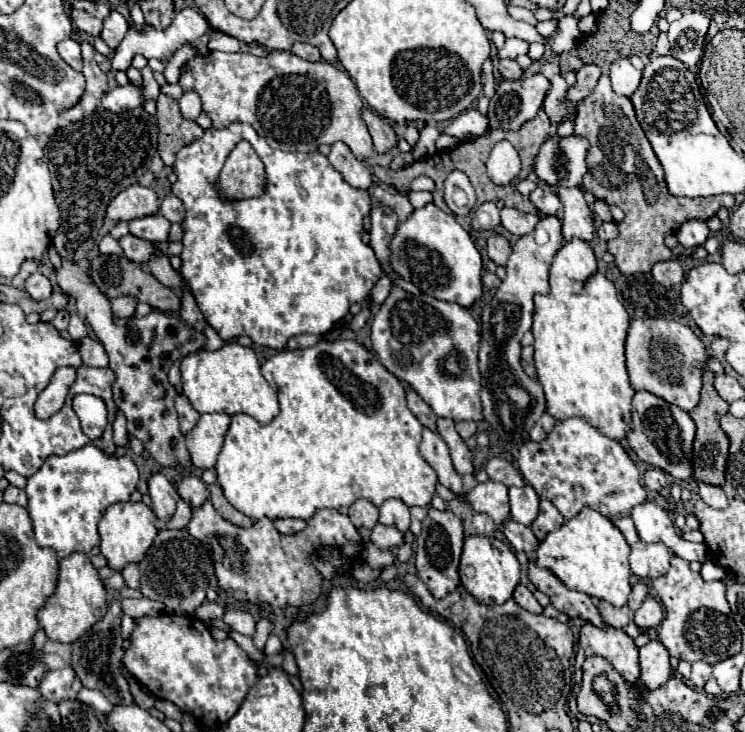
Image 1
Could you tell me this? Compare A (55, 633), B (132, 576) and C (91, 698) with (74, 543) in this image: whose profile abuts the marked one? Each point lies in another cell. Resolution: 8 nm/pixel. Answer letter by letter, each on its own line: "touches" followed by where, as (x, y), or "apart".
A: touches (75, 552)
B: apart
C: apart

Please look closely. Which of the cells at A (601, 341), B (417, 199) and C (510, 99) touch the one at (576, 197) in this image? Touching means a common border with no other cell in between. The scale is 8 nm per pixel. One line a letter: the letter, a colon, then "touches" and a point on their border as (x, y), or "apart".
A: touches (579, 239)
B: apart
C: apart

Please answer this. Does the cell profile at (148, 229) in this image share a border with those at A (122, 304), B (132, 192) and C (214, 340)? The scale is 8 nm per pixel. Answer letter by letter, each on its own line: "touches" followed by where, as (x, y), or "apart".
A: apart
B: touches (142, 216)
C: apart

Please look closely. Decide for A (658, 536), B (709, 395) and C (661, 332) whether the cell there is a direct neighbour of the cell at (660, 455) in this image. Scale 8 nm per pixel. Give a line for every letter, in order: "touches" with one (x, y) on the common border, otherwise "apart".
A: apart
B: touches (692, 447)
C: touches (663, 399)

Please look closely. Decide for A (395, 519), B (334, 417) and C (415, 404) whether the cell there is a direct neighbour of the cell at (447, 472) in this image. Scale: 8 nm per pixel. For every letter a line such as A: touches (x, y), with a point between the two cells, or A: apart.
A: apart
B: touches (424, 457)
C: touches (429, 428)

